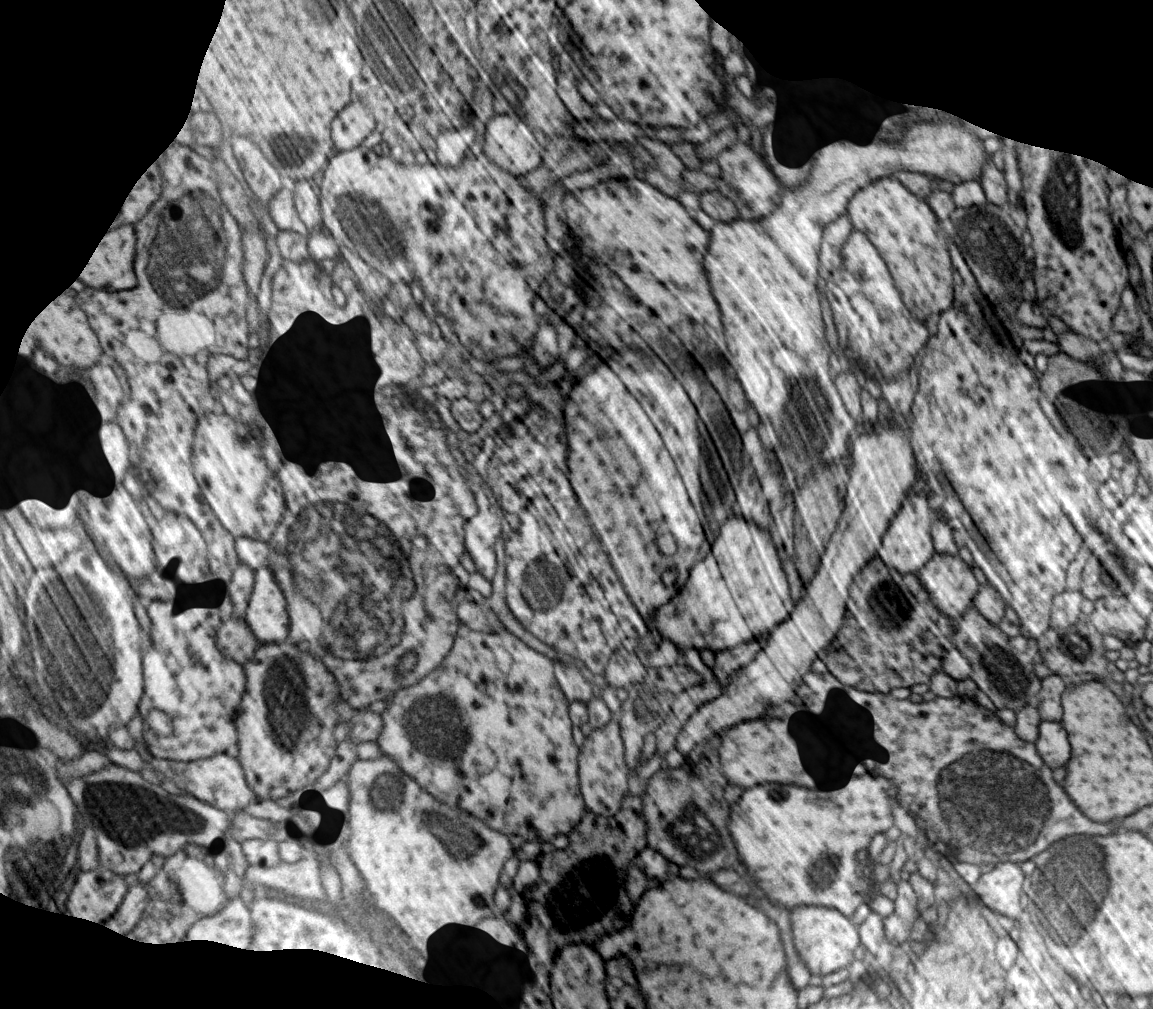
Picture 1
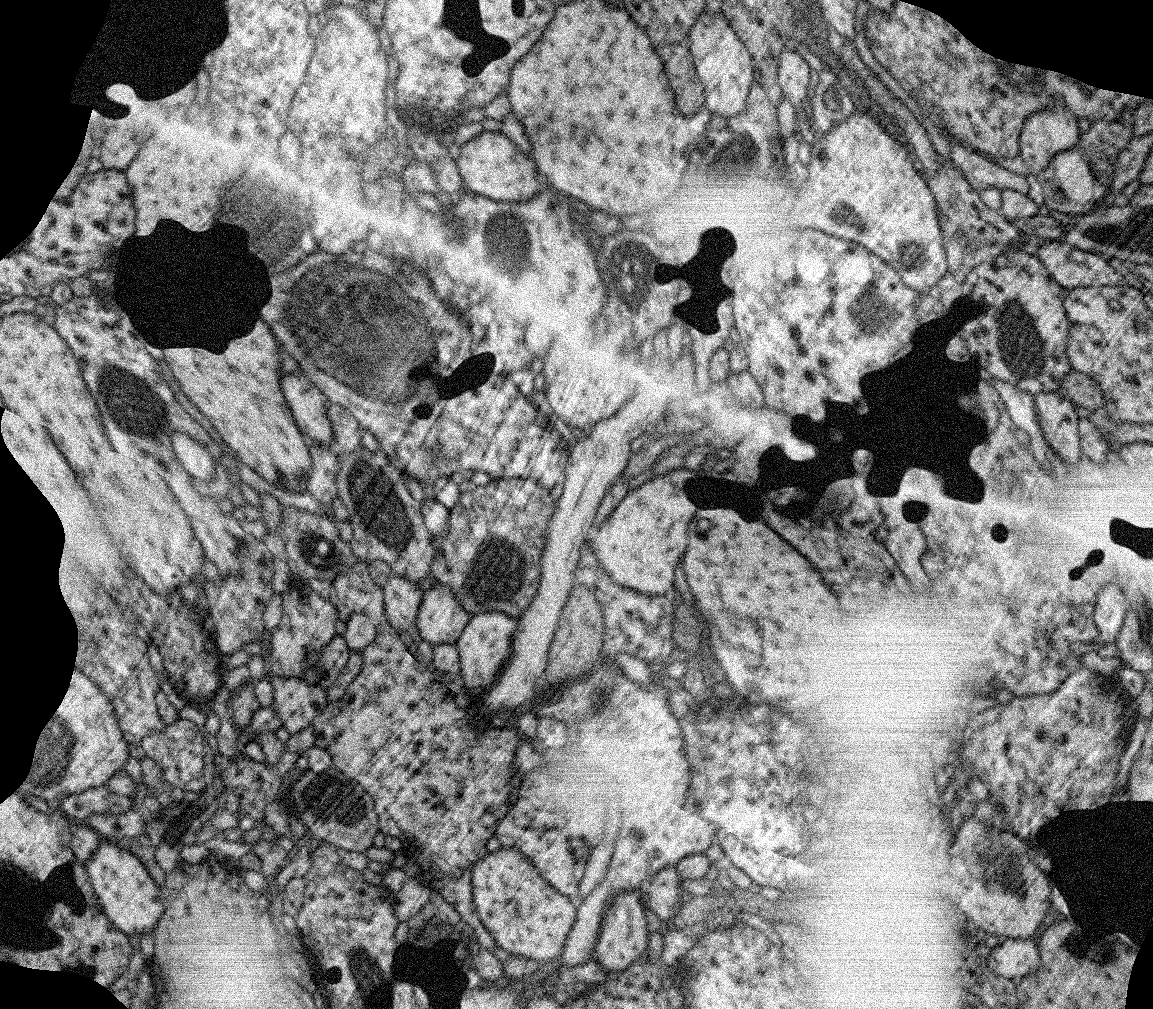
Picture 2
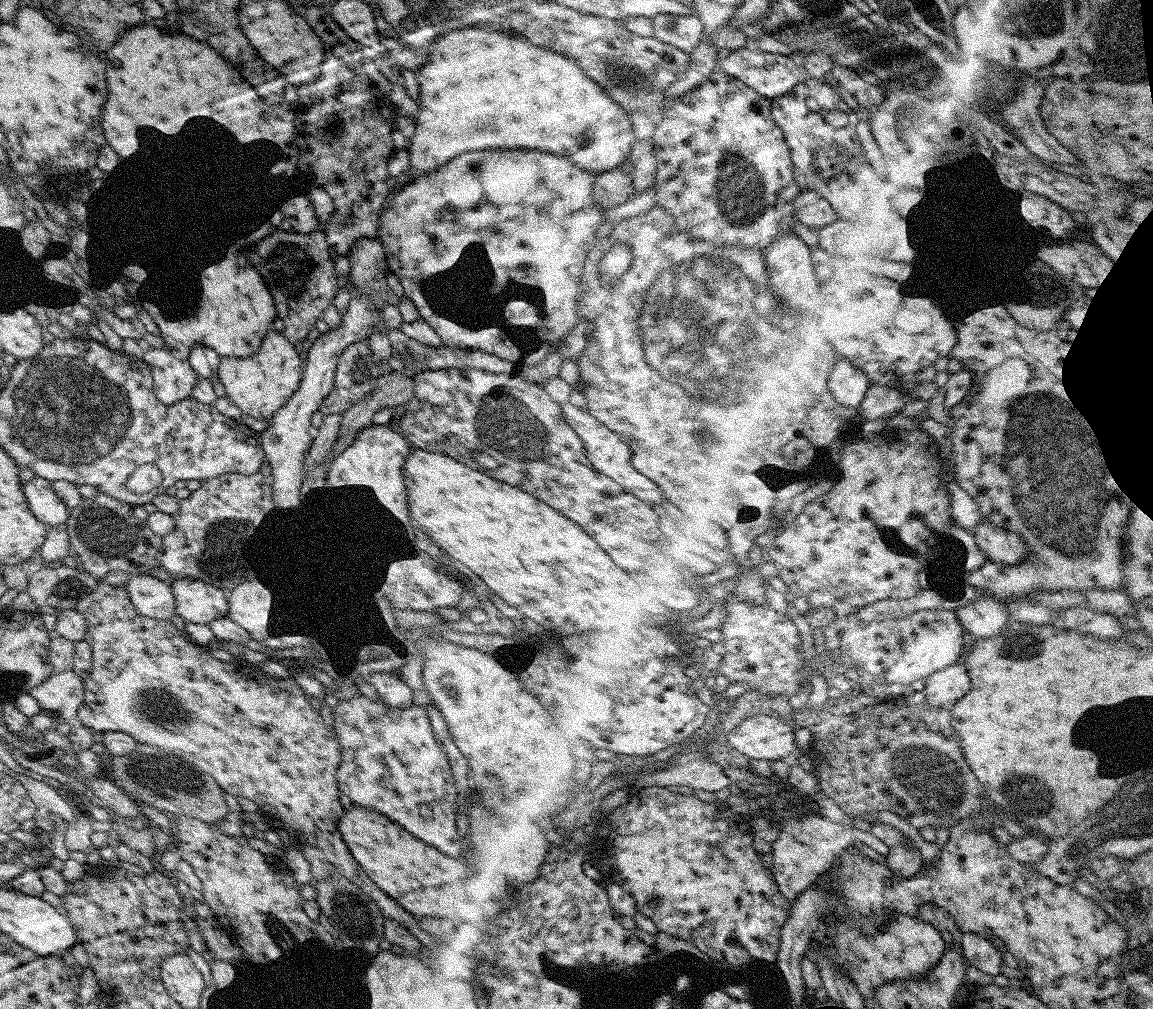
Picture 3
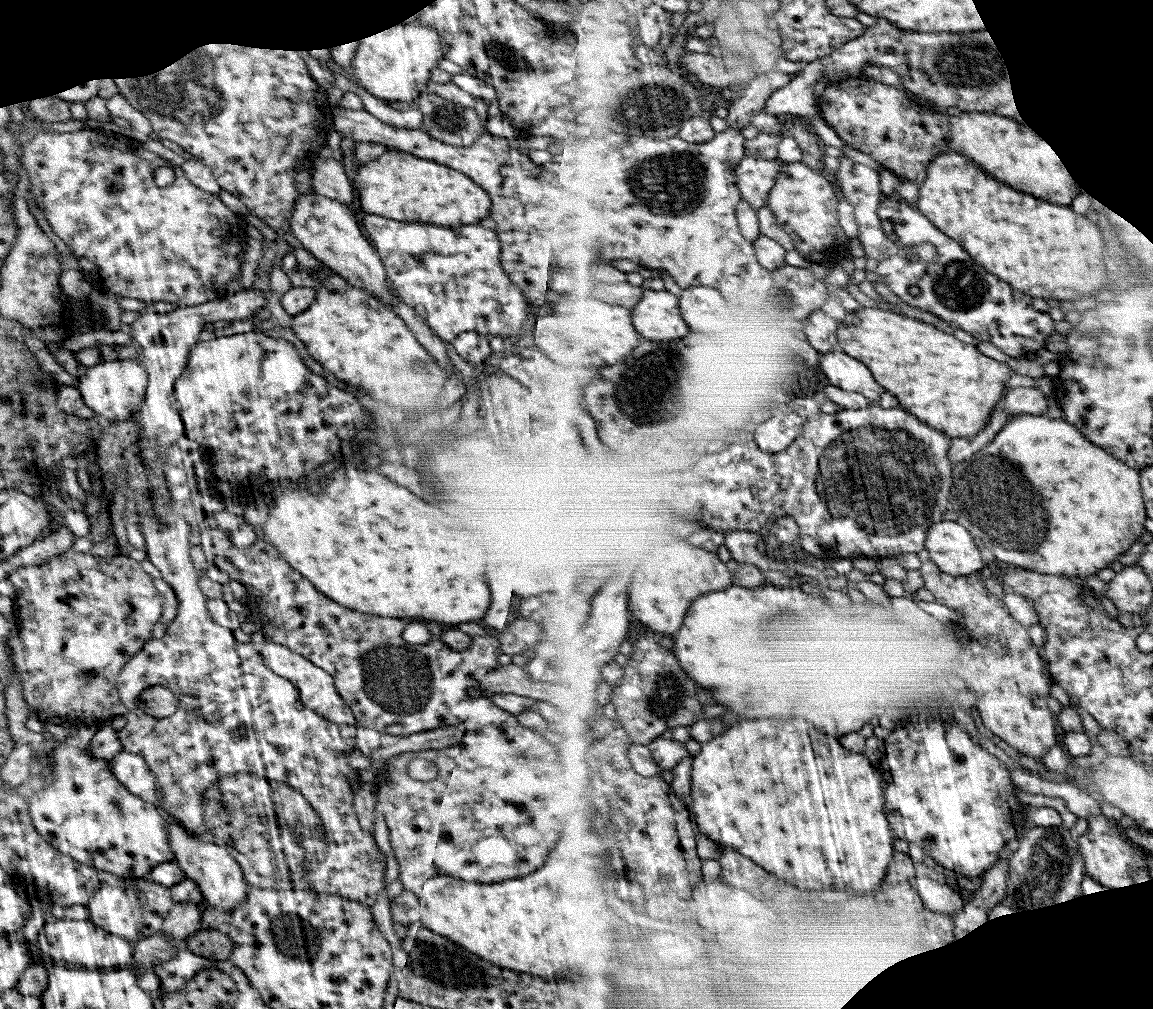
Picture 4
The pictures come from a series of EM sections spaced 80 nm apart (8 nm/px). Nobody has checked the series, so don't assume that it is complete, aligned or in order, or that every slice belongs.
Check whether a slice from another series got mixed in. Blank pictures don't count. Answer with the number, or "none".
none

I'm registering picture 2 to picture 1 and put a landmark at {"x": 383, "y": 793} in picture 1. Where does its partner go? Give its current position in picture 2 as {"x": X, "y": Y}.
{"x": 914, "y": 251}

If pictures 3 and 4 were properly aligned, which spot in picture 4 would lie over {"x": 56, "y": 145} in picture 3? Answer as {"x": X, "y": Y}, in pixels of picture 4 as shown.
{"x": 924, "y": 746}

